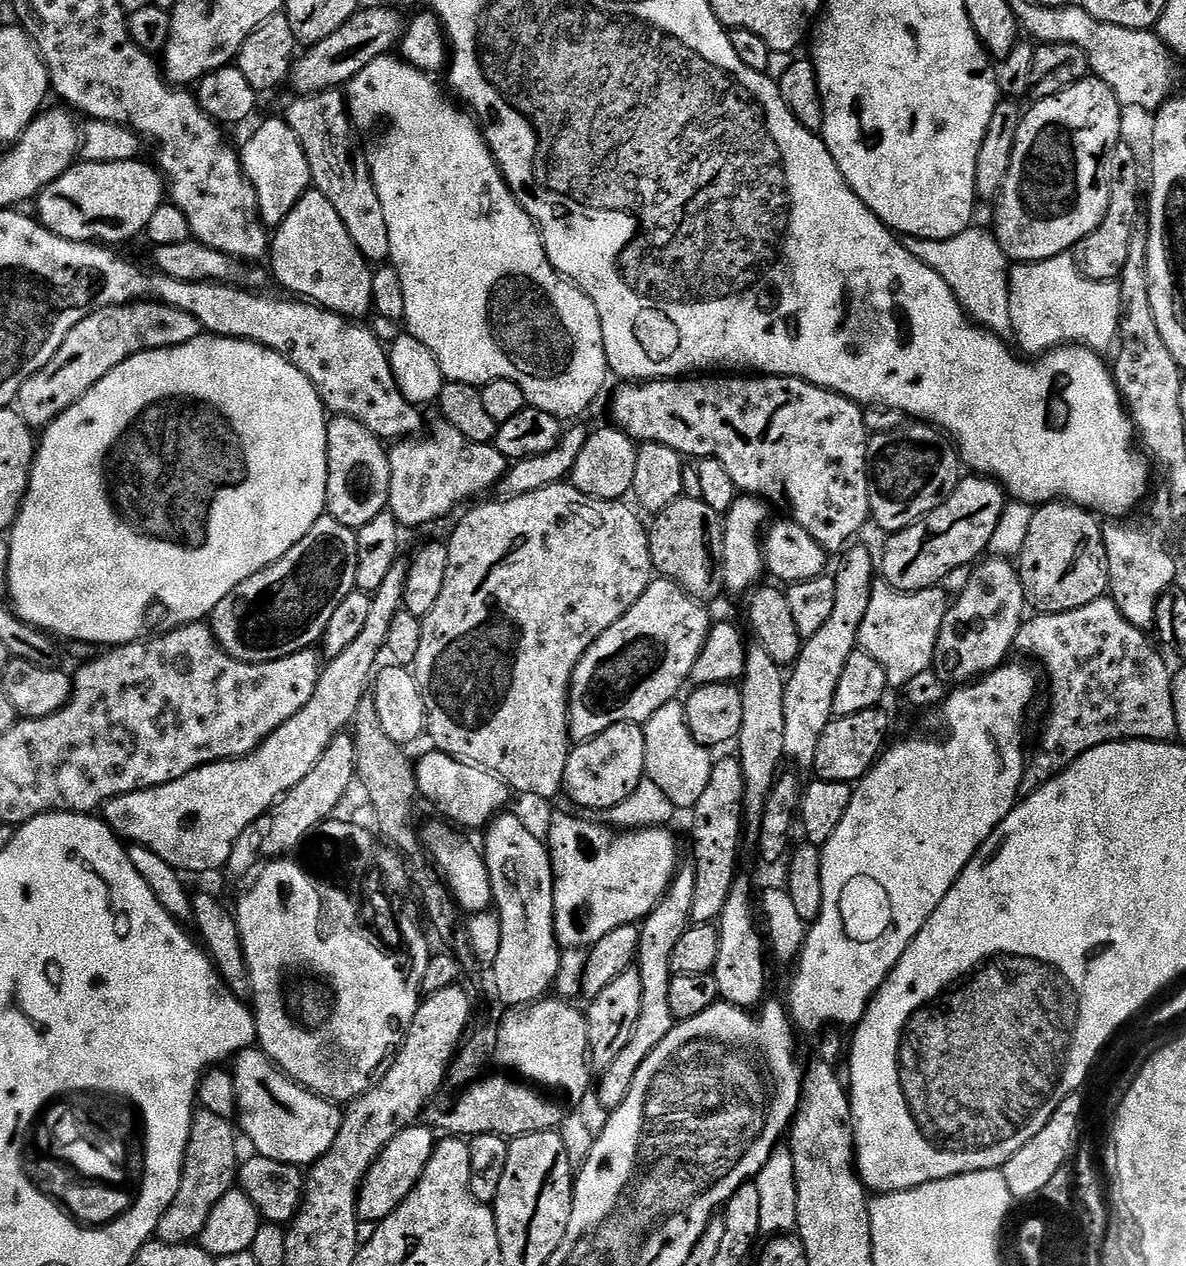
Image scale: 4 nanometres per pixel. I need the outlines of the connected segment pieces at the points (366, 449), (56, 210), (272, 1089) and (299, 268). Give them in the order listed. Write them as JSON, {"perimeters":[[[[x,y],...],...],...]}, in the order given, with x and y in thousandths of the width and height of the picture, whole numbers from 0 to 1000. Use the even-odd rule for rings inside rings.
{"perimeters":[[[[281,328],[277,333],[276,405],[299,419],[326,402],[327,392],[327,358],[320,345],[298,330]]],[[[116,125],[106,128],[92,130],[65,129],[54,136],[41,148],[38,148],[29,159],[30,170],[38,180],[56,190],[65,190],[70,193],[83,192],[89,194],[101,194],[104,190],[111,190],[124,181],[126,172],[133,163],[140,158],[140,143],[134,133],[121,130]]],[[[222,831],[202,832],[194,846],[199,862],[201,891],[205,900],[207,897],[212,903],[212,909],[215,912],[231,915],[231,918],[262,921],[282,905],[282,899],[285,899],[288,889],[289,878],[239,849]]],[[[261,150],[251,156],[248,166],[232,181],[228,190],[228,218],[234,221],[240,231],[270,242],[303,254],[304,250],[315,246],[314,216],[311,206],[300,197],[288,172],[277,158],[266,150]],[[243,230],[243,231],[242,231]]]]}

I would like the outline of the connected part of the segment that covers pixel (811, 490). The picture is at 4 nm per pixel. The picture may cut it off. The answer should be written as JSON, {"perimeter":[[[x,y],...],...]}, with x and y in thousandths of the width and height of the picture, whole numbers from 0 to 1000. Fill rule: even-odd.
{"perimeter":[[[597,295],[593,299],[567,299],[566,300],[547,300],[546,302],[526,302],[523,307],[516,313],[516,329],[519,337],[540,351],[557,351],[565,352],[565,355],[573,357],[578,362],[593,362],[594,363],[605,363],[612,368],[619,384],[625,389],[645,396],[658,395],[662,392],[668,400],[667,410],[670,411],[690,431],[693,431],[700,438],[708,438],[719,429],[718,427],[728,417],[728,413],[733,413],[735,400],[734,400],[734,381],[732,380],[732,348],[734,342],[728,333],[729,323],[721,319],[719,316],[714,316],[710,311],[701,310],[696,306],[691,306],[689,303],[684,303],[675,300],[671,297],[648,297],[637,295],[632,298],[627,295]]]}

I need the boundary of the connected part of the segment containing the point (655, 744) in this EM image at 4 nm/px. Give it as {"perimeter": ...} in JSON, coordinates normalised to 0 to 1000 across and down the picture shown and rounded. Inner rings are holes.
{"perimeter":[[[566,553],[553,561],[541,574],[545,596],[544,614],[551,618],[557,625],[561,625],[562,629],[572,640],[583,640],[589,631],[592,630],[593,625],[599,618],[602,597],[598,592],[587,586],[582,580],[581,574],[578,573],[576,554]]]}

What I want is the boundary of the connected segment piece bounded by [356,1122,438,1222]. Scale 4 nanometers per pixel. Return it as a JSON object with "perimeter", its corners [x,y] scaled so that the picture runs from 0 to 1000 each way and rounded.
{"perimeter":[[[352,886],[347,891],[340,891],[319,912],[319,915],[312,921],[304,937],[304,945],[300,948],[300,959],[304,964],[325,964],[330,957],[349,940],[352,930],[356,930],[356,924],[359,924],[359,918],[363,918],[363,912],[368,907],[368,895],[363,890]]]}

